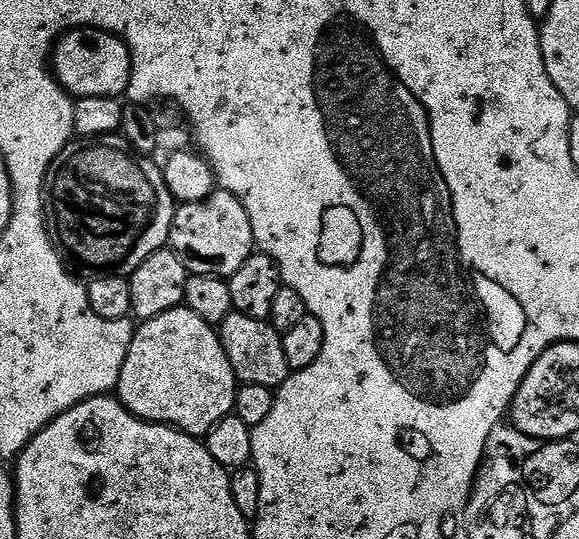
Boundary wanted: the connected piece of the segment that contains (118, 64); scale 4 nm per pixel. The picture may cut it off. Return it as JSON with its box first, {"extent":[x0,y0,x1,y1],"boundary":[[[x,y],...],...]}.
{"extent":[51,27,133,99],"boundary":[[[79,27],[57,40],[51,56],[51,71],[61,88],[77,99],[124,96],[133,82],[133,53],[124,39],[95,27]]]}

